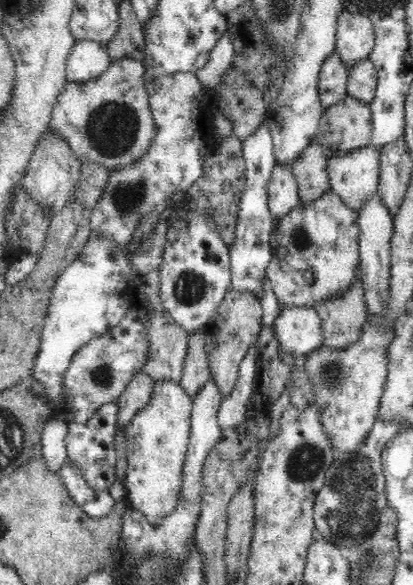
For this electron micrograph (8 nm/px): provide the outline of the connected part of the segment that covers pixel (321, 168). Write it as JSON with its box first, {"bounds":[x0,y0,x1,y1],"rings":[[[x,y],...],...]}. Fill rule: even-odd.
{"bounds":[291,138,330,204],"rings":[[[315,138],[291,164],[301,204],[313,204],[317,198],[330,190],[328,157]]]}

